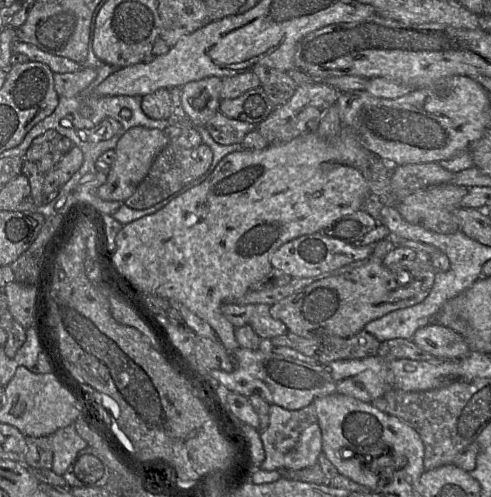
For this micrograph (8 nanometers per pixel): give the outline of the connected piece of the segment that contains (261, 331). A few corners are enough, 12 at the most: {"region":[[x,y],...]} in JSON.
{"region":[[223,303],[235,328],[249,325],[262,339],[287,335],[267,304]]}

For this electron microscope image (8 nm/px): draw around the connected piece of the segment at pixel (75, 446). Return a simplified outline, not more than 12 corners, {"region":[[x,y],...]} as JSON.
{"region":[[70,425],[48,437],[51,470],[63,476],[88,444]]}

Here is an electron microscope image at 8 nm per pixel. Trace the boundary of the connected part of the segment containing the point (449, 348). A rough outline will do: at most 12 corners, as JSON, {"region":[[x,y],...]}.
{"region":[[438,323],[419,328],[412,340],[440,359],[471,351],[461,334]]}

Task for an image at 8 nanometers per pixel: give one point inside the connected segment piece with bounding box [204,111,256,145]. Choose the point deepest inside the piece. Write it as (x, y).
(226, 131)

